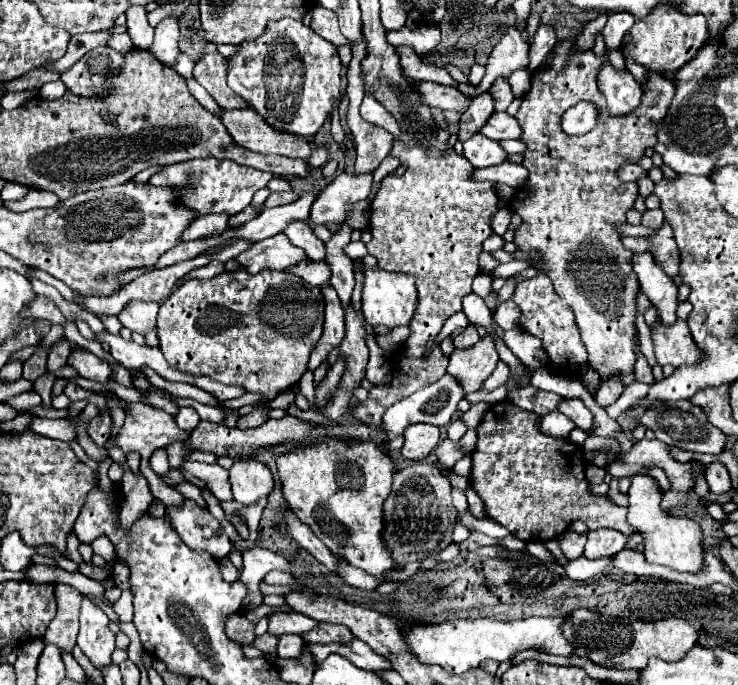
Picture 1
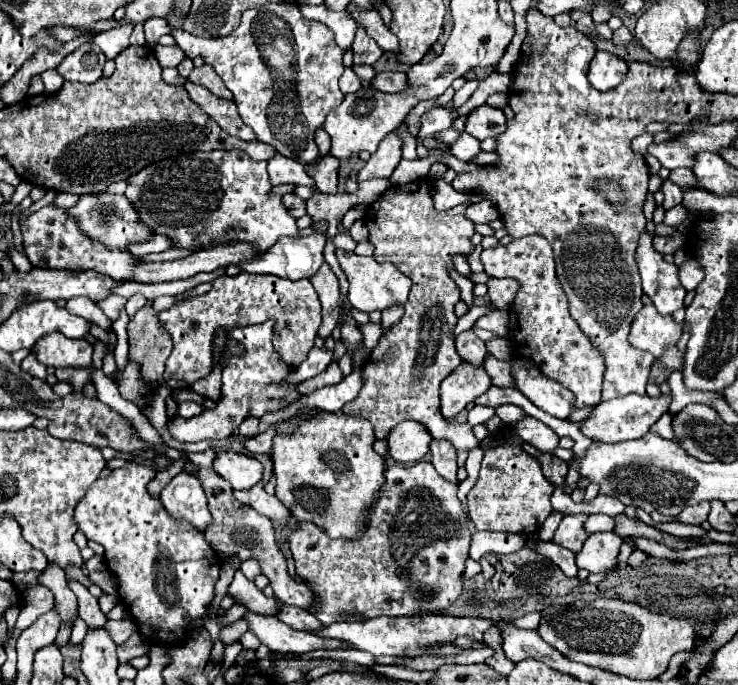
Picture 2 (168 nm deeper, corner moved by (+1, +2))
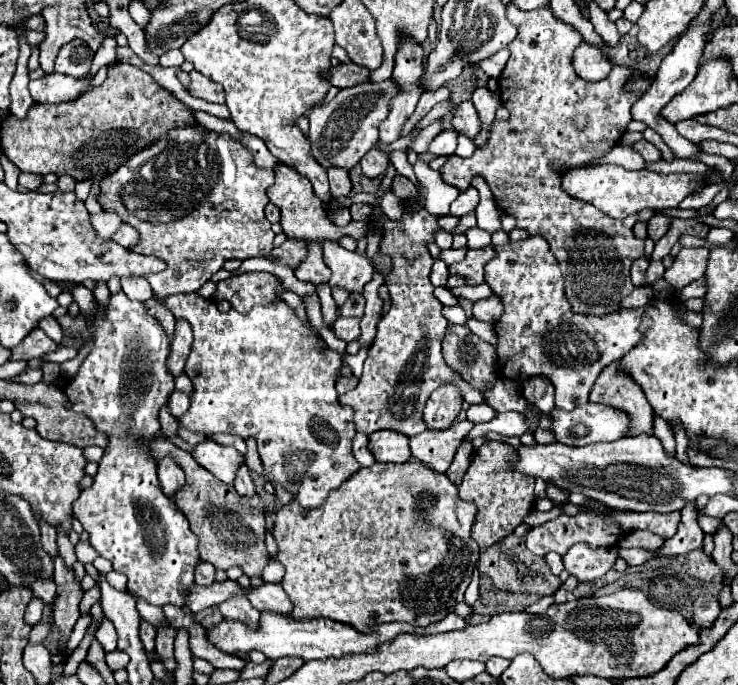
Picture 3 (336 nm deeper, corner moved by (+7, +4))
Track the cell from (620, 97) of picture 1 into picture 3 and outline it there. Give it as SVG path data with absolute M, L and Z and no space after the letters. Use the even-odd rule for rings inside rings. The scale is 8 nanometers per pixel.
M582 44L574 52L574 68L576 68L576 74L582 76L584 80L598 82L610 74L612 62L606 58L606 54L598 46Z

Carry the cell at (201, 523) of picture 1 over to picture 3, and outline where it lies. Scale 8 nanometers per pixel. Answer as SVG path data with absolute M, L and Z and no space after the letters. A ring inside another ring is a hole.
M162 458L158 462L158 480L160 480L162 492L166 492L168 498L174 498L176 492L182 490L182 486L186 484L186 476L182 468L176 466L172 458Z

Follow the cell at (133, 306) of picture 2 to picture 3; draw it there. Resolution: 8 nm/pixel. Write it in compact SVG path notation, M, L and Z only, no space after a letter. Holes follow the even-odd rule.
M122 278L122 292L130 300L140 300L140 302L152 298L152 288L146 278Z

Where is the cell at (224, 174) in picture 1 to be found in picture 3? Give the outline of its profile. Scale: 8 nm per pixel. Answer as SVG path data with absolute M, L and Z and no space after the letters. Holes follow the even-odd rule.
M194 128L172 130L166 138L158 140L150 148L134 154L126 164L122 164L112 176L100 182L102 196L100 204L104 210L120 214L120 218L140 232L140 242L134 252L156 256L168 264L166 270L158 274L148 274L146 280L158 298L170 294L196 292L222 264L230 258L246 260L258 256L262 250L270 250L274 244L274 232L264 216L264 196L266 188L274 182L274 172L258 168L252 160L250 150L246 150L238 140L228 134L198 134Z

